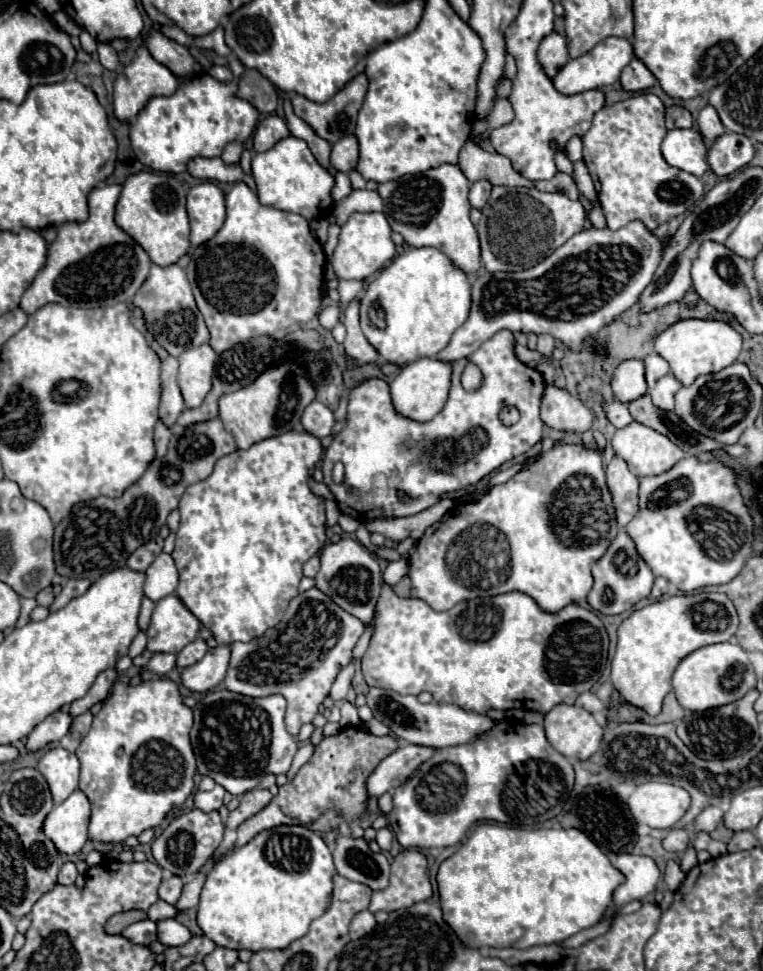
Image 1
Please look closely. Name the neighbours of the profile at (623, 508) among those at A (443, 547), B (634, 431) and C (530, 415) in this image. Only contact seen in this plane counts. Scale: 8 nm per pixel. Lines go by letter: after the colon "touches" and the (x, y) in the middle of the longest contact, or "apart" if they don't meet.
A: touches (611, 497)
B: touches (626, 465)
C: apart

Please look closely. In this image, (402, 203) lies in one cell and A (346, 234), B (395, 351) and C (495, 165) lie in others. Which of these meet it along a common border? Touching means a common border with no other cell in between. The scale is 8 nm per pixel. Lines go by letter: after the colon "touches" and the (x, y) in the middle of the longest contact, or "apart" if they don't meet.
A: touches (387, 221)
B: touches (443, 254)
C: touches (463, 173)

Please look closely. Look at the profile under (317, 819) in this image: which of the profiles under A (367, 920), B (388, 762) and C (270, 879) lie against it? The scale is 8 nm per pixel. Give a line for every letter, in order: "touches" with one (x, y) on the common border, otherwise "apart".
A: apart
B: touches (375, 768)
C: touches (278, 826)

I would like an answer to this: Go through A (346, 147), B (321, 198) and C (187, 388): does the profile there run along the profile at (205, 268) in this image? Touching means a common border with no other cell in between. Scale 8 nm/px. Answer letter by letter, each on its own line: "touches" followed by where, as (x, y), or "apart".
A: apart
B: touches (280, 208)
C: touches (212, 348)

